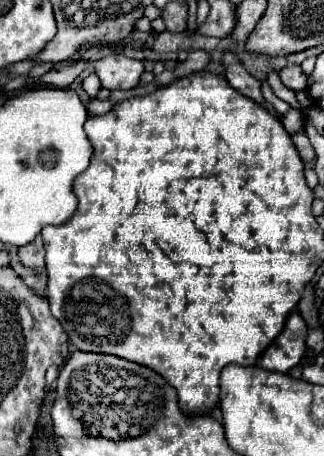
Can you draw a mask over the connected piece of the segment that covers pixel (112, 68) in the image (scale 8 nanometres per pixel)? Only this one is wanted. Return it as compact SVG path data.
M111 54L95 60L93 68L101 80L101 86L107 90L135 88L139 84L139 76L143 74L143 64L123 54Z

